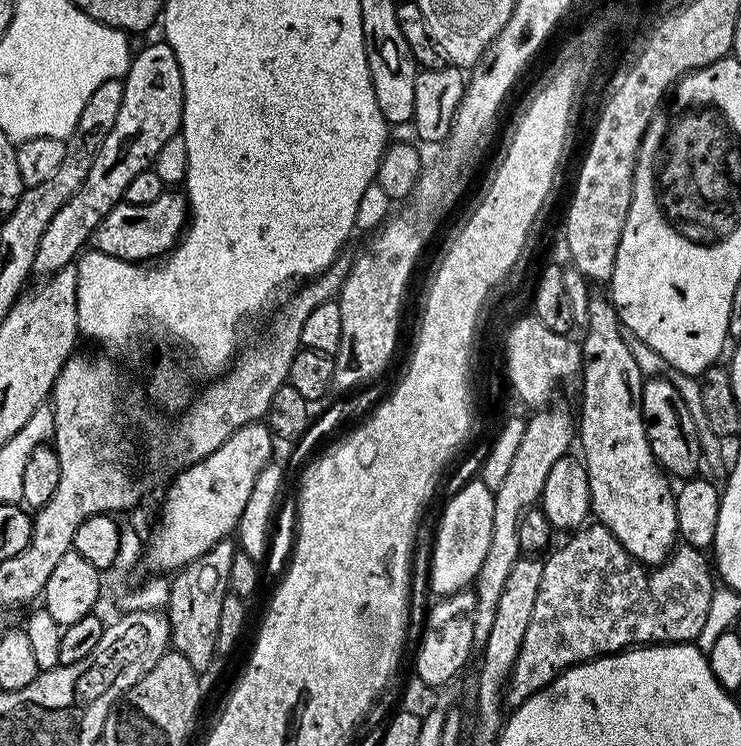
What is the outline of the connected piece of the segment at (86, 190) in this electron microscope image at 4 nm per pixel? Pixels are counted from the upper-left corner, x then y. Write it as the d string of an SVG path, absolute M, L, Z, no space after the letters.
M166 42L159 43L146 45L133 58L128 76L123 77L122 107L118 110L114 130L106 134L106 142L102 142L102 150L98 150L94 166L90 166L90 174L86 174L86 182L82 182L70 202L50 218L50 226L46 226L38 242L38 254L34 254L32 267L37 277L47 278L69 267L85 251L98 222L123 201L130 182L151 169L164 143L181 131L184 122L182 70L172 47Z

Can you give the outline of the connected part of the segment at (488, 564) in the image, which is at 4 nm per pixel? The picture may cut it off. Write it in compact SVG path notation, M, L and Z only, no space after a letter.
M545 406L539 410L531 413L532 417L526 420L524 424L524 433L522 434L522 442L518 442L518 450L514 454L513 460L510 462L510 470L506 470L506 478L502 478L502 482L494 490L492 501L494 502L494 518L492 519L492 525L490 526L490 550L486 550L486 558L482 558L482 566L478 570L476 579L474 581L474 591L476 593L476 601L474 602L474 642L480 640L480 636L490 638L490 629L494 626L494 614L498 611L498 601L502 595L503 584L506 582L507 575L510 574L511 567L514 566L514 562L520 560L522 555L520 550L520 519L522 514L527 512L529 508L533 507L543 497L544 487L546 486L546 480L552 475L554 467L559 463L563 456L569 455L570 449L574 444L574 416L567 412L564 408L552 408L553 406Z

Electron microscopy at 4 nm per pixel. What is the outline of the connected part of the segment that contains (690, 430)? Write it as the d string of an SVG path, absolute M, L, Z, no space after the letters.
M663 378L645 379L642 390L642 418L646 426L646 438L656 463L669 477L692 478L702 468L698 431L695 430L694 418L686 410L682 394L669 380Z

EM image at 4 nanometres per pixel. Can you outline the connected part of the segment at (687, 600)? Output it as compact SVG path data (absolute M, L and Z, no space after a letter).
M588 522L583 526L575 529L571 533L572 536L552 557L544 560L544 569L542 570L542 583L538 586L538 595L534 601L534 611L530 617L526 634L522 638L522 648L518 650L518 658L512 667L512 677L508 679L506 689L506 704L509 709L515 710L521 708L522 705L530 699L534 694L538 694L547 686L553 684L565 672L567 668L573 668L575 664L584 664L588 660L597 660L599 656L611 656L618 652L623 652L629 648L637 646L651 646L653 644L686 644L696 642L702 633L702 626L705 625L706 616L709 613L714 584L712 584L712 576L714 580L714 568L703 551L699 548L692 548L689 544L681 543L673 548L672 555L659 566L649 566L641 564L639 560L633 558L630 553L622 546L622 542L618 542L618 538L614 538L614 534L610 534L610 530L606 530L606 526L602 526L599 522Z

